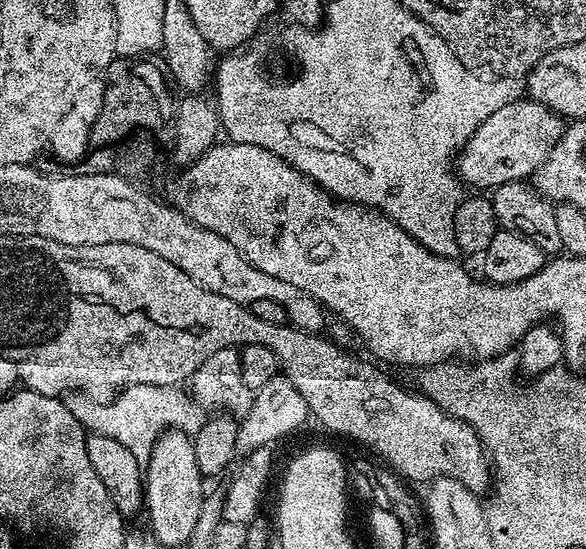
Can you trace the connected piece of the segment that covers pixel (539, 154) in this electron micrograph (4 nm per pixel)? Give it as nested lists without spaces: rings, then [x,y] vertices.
[[[529,98],[509,100],[504,106],[500,106],[500,110],[496,110],[496,114],[484,118],[482,125],[472,134],[472,138],[468,138],[468,142],[456,157],[456,175],[463,185],[471,184],[474,187],[471,189],[474,190],[493,190],[513,180],[525,181],[533,177],[534,171],[545,162],[556,142],[562,137],[563,131],[563,117],[548,106]]]

